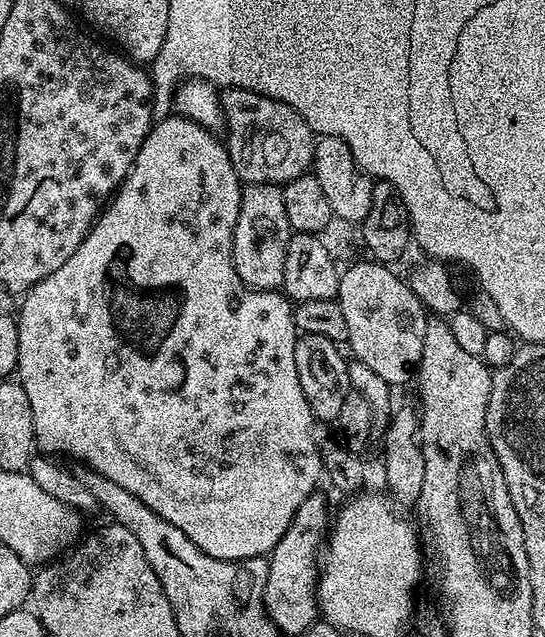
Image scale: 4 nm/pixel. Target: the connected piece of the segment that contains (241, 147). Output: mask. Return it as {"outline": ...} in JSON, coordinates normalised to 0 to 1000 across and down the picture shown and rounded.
{"outline":[[[420,137],[404,143],[404,173],[411,177],[409,198],[418,199],[418,245],[442,289],[519,290],[567,273],[582,220],[569,196],[532,165],[464,143]]]}

